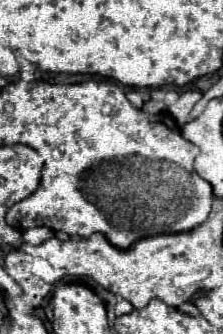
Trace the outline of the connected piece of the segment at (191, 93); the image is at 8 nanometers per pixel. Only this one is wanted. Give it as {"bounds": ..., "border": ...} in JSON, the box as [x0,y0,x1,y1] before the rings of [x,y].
{"bounds":[168,90,202,126],"border":[[[188,90],[184,94],[180,94],[178,102],[174,102],[170,108],[168,108],[168,114],[176,120],[178,126],[186,124],[190,120],[190,112],[192,112],[192,106],[202,98],[202,92],[198,90]]]}

